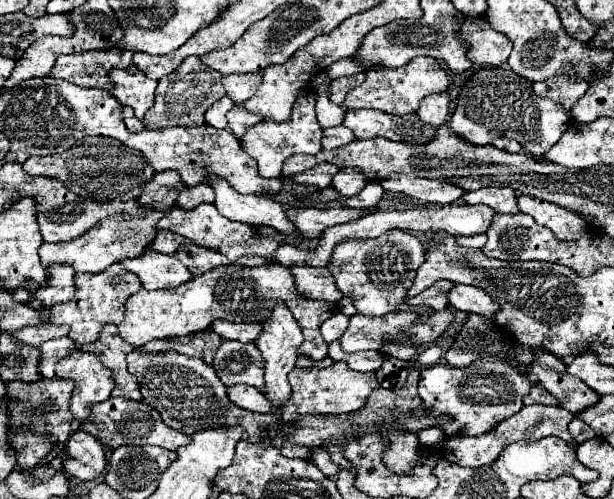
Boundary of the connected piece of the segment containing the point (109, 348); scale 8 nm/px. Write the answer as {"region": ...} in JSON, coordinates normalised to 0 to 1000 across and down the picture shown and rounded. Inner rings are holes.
{"region":[[[169,651],[163,679],[156,687],[143,687],[134,699],[150,703],[160,711],[169,735],[182,743],[182,760],[189,768],[189,784],[202,784],[202,800],[231,804],[225,772],[218,772],[218,756],[205,743],[205,711],[215,703],[208,699],[205,683],[195,683],[189,651]]]}

